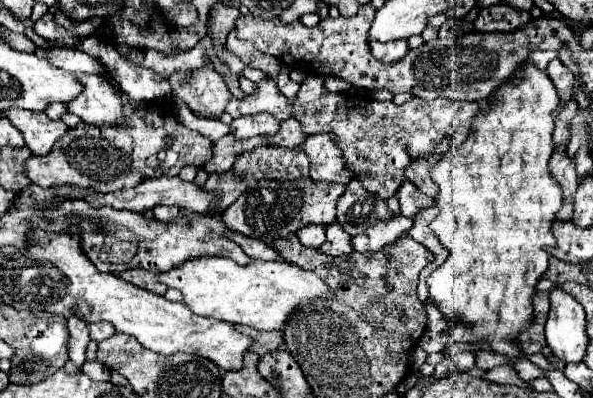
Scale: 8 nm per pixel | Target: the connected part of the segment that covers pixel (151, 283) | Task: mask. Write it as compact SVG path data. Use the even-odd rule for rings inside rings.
M144 268L126 270L126 280L134 282L136 286L142 286L142 288L146 288L150 292L156 292L156 294L164 294L166 292L166 286L162 282L158 282L156 272L150 272L150 270L144 270Z

